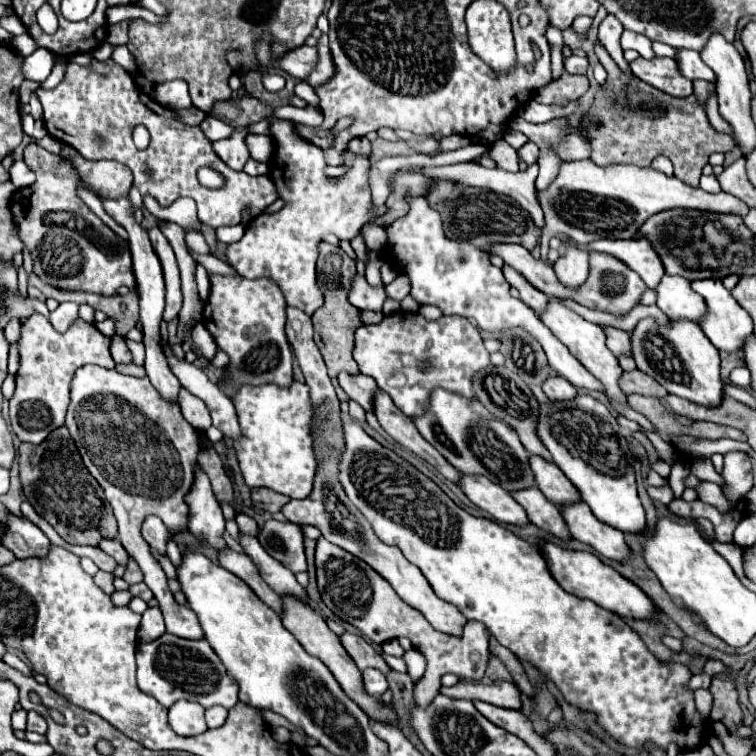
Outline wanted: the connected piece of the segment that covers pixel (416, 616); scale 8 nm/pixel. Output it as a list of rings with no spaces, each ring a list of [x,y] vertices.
[[[319,537],[315,547],[315,565],[317,565],[317,585],[321,599],[325,605],[343,621],[357,627],[365,637],[373,643],[381,645],[395,637],[407,637],[413,647],[425,657],[427,669],[423,677],[415,683],[415,703],[419,707],[431,705],[437,695],[437,685],[441,675],[457,673],[457,677],[467,681],[479,681],[485,675],[489,665],[489,649],[487,649],[487,631],[483,623],[467,621],[463,627],[463,637],[451,637],[447,633],[439,633],[433,625],[419,613],[417,609],[409,607],[397,593],[391,589],[389,581],[383,581],[375,569],[371,569],[365,561],[357,559],[355,555],[343,551],[341,547],[325,541]]]

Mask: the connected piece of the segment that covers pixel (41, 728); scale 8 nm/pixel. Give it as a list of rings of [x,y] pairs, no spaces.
[[[29,711],[27,713],[27,731],[37,731],[37,733],[45,733],[47,731],[47,721],[35,713],[35,711]]]

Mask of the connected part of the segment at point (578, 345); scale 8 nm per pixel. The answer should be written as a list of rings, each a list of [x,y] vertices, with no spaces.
[[[551,299],[547,311],[541,315],[541,321],[553,331],[553,335],[569,347],[569,351],[581,361],[581,365],[591,373],[595,375],[595,379],[599,379],[605,387],[605,395],[611,399],[611,401],[623,401],[627,403],[627,395],[619,389],[619,377],[623,375],[623,369],[617,361],[617,357],[607,349],[607,343],[605,343],[605,331],[603,327],[591,323],[591,321],[585,321],[581,315],[577,315],[575,311],[559,305],[555,299]]]

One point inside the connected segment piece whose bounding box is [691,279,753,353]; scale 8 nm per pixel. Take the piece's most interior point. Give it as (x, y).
(727, 325)

